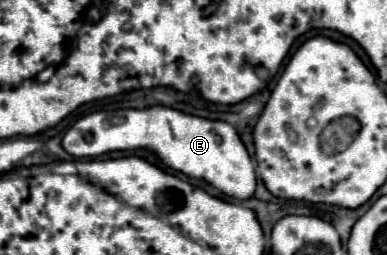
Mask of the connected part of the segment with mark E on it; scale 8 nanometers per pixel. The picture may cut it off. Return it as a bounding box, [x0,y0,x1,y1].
[62,105,256,199]

